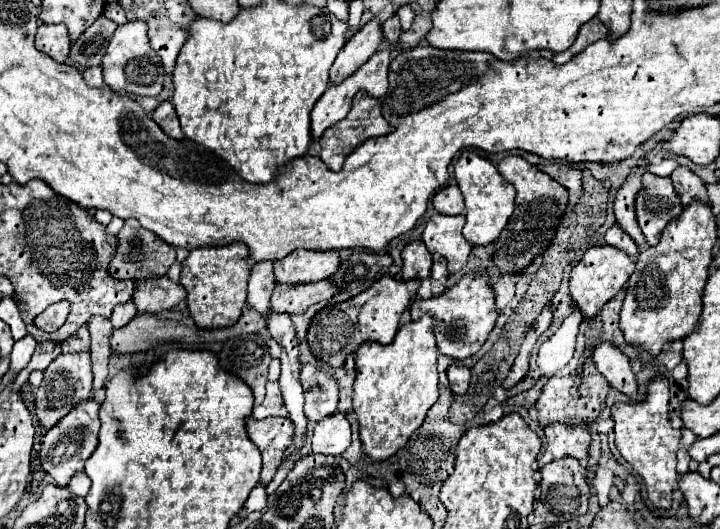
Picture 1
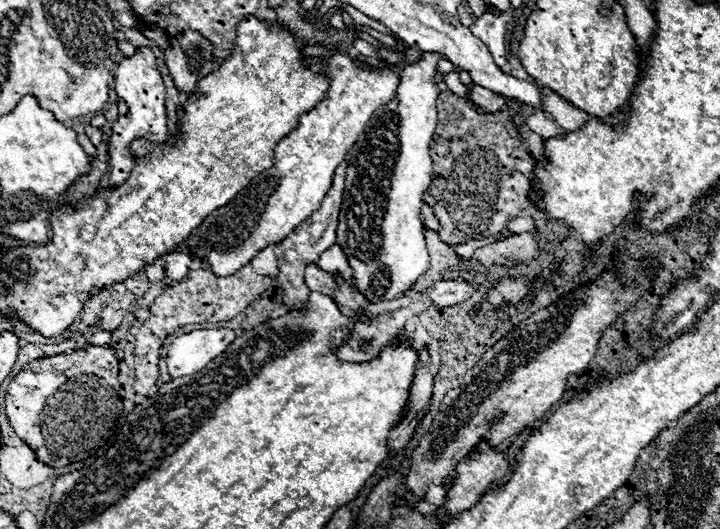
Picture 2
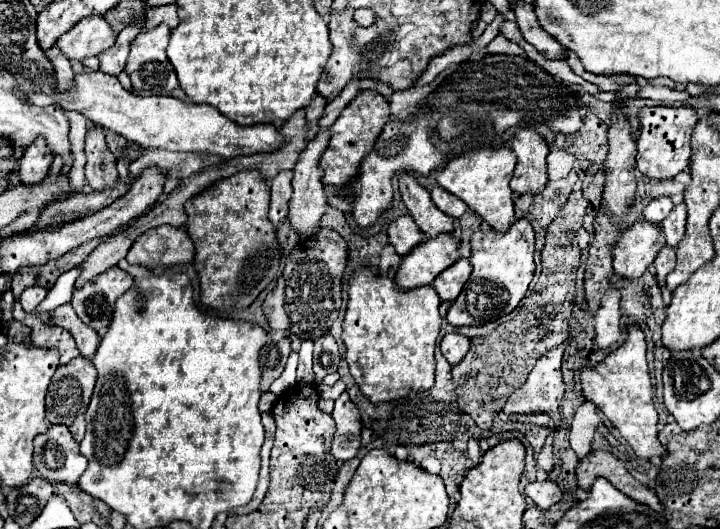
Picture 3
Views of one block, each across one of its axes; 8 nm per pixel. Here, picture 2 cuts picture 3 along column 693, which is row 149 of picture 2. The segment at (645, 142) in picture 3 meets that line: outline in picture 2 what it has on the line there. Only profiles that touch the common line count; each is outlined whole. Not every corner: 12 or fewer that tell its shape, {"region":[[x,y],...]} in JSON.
{"region":[[152,50],[114,72],[120,116],[108,140],[108,188],[136,166],[132,140],[170,140]]}

